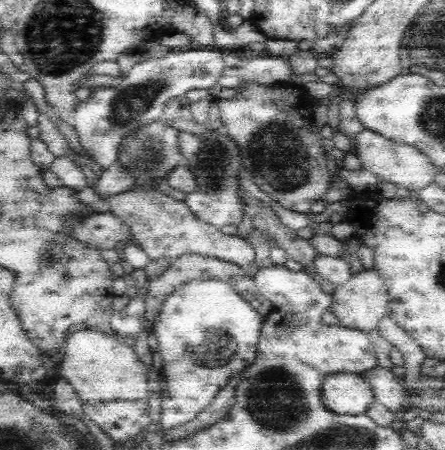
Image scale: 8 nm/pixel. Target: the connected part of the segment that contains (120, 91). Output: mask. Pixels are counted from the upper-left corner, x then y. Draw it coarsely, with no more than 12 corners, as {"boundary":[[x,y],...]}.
{"boundary":[[222,50],[142,58],[119,85],[95,89],[71,121],[103,169],[124,135],[166,106],[208,91]]}

